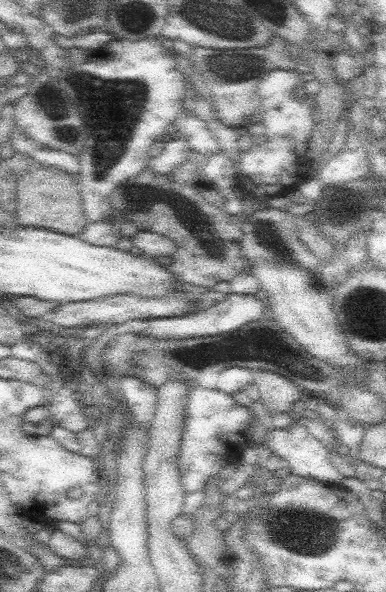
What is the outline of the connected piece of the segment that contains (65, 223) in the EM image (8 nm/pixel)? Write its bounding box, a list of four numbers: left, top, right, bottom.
[17,165,88,236]

